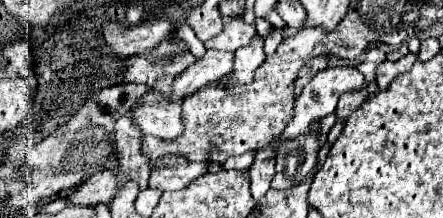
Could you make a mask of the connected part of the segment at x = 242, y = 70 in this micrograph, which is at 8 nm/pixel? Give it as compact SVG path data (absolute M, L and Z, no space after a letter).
M255 38L249 46L237 48L235 58L233 58L233 72L221 78L221 84L227 92L239 90L255 80L255 70L261 66L265 60L263 54L263 38Z

